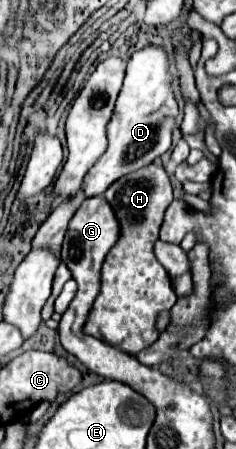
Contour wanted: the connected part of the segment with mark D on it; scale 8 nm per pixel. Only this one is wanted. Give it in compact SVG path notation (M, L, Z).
M148 46L132 54L124 86L118 94L114 114L106 126L108 148L100 160L84 176L84 194L100 196L110 184L148 166L154 158L162 156L172 142L172 126L178 116L178 104L172 94L172 76L168 72L168 56L158 46Z

